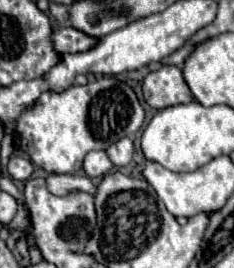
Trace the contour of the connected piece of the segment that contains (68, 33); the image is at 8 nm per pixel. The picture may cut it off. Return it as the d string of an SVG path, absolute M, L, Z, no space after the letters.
M60 27L52 31L52 47L56 53L80 53L88 51L96 43L94 37L76 31L74 27Z

